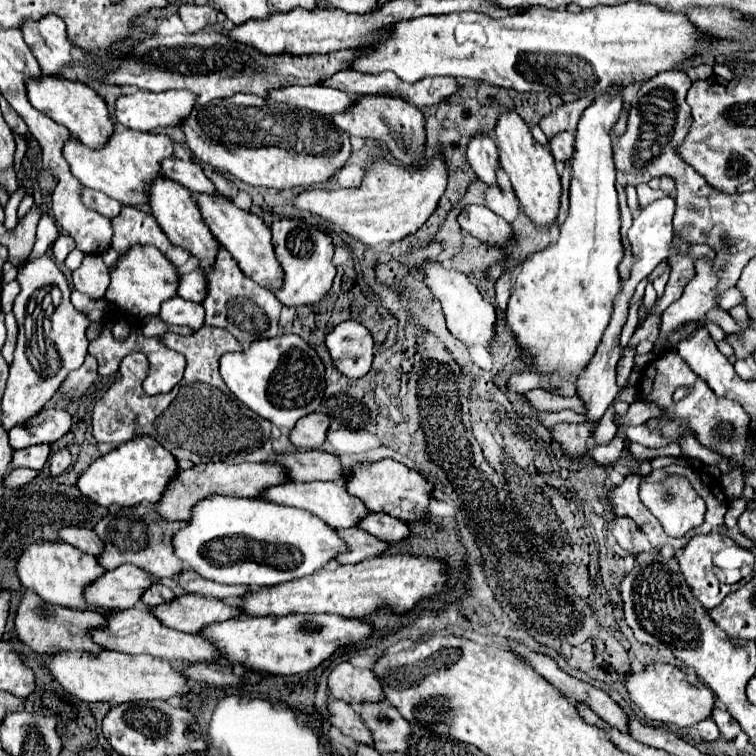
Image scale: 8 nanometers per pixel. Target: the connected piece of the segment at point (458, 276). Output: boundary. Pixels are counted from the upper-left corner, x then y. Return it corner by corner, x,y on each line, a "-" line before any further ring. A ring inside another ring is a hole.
424,261
422,271
424,271
426,287
442,303
450,333
454,337
458,337
460,341
464,341
464,343
476,343
476,345
488,347
488,343
490,343
490,339
494,335
492,327
496,323
496,311
494,311
492,303
484,301
484,297
476,289
476,285
470,283
470,279
464,273
456,271
456,269
444,269
442,263

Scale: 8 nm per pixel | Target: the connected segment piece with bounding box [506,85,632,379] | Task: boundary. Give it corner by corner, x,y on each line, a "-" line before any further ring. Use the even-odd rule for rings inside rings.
614,85
582,113
572,155
568,217
560,227
558,241
532,253
520,265
508,301
506,327
514,335
518,351
530,361
528,371
540,377
564,371
578,379
584,373
600,345
600,337
612,317
614,299
620,293
618,265
624,259
624,245
620,239
612,127
622,113
626,93
630,97
632,87

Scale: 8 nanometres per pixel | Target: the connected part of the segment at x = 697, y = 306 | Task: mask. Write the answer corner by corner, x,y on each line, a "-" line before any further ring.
707,258
692,259
694,261
694,267
696,267
696,277
686,285
680,299
672,303
661,316
660,324
660,336
656,341
654,348
667,347
668,336
678,326
686,321
696,321
696,319
704,319
712,309
720,307
720,309
726,309
730,311
732,307
736,307
740,301
742,301
742,295
740,291
734,291
734,287
726,289
724,293
718,291
718,281
720,281
720,275
714,271
714,259

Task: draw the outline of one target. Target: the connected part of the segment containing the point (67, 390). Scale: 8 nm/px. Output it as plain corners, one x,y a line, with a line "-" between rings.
88,355
86,361
84,361
84,365
80,369
72,371
66,377
66,381
60,387
60,393
66,399
76,399
78,395
82,395
94,383
96,375
98,375
98,363
96,363
96,359
92,355

